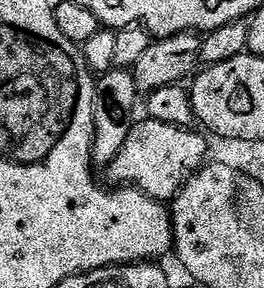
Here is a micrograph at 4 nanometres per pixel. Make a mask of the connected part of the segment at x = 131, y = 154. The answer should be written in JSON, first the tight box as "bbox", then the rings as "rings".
{"bbox":[106,117,209,204],"rings":[[[147,117],[141,119],[141,123],[140,120],[133,122],[130,137],[126,137],[126,145],[122,145],[122,153],[108,164],[106,174],[117,179],[117,184],[134,187],[159,203],[167,204],[176,198],[184,180],[205,166],[209,158],[208,143],[199,130],[166,125]]]}

